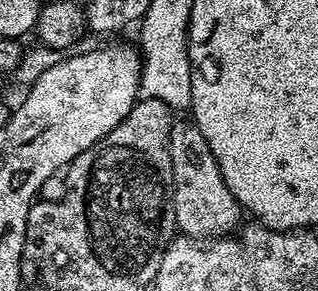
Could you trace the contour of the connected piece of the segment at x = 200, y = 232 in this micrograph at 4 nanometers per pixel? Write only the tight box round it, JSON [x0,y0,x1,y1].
[168,120,244,239]

